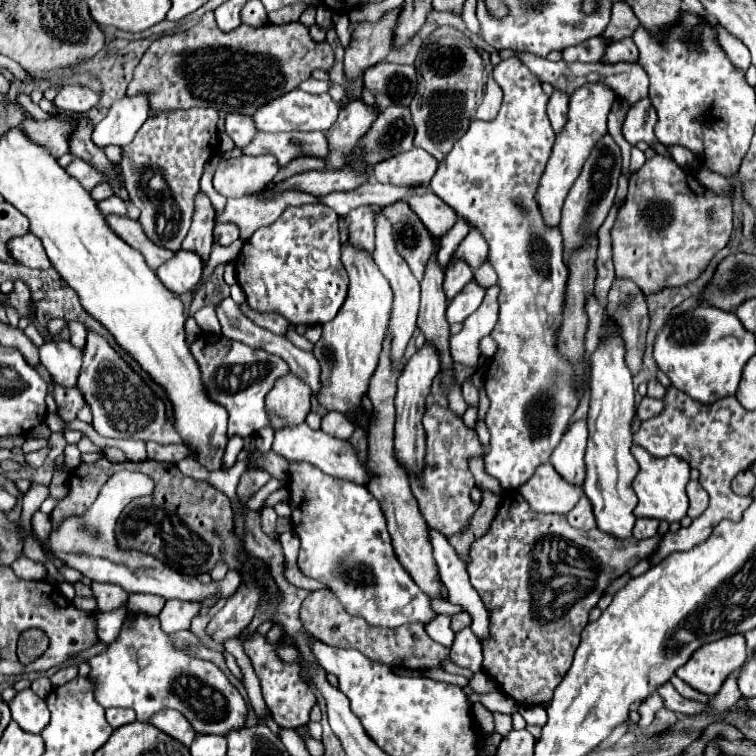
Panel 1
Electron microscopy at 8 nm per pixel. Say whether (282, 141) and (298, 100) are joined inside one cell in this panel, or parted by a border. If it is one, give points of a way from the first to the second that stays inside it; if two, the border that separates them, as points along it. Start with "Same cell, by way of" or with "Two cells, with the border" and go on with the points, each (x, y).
Two cells, with the border (260, 131), (266, 133), (292, 131), (323, 131), (325, 133)

